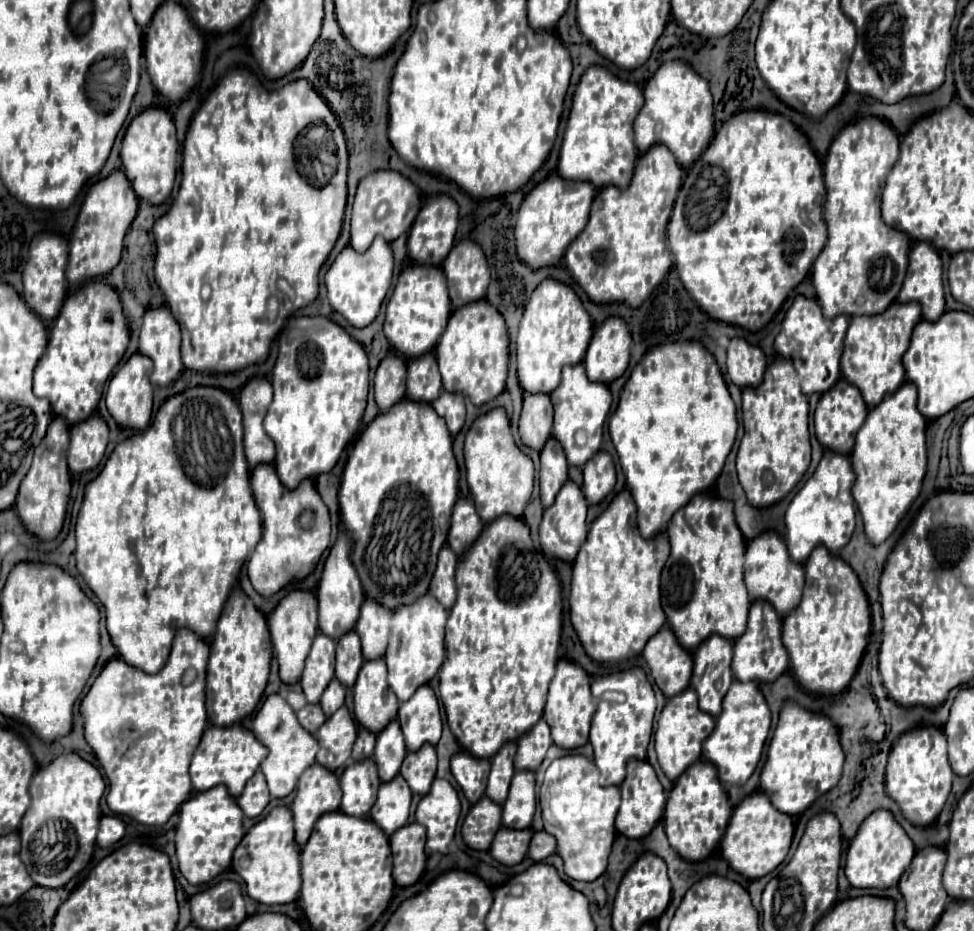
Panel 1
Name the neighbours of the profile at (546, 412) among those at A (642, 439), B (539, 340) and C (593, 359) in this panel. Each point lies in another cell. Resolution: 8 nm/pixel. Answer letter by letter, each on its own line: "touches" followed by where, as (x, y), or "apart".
A: apart
B: touches (537, 392)
C: apart

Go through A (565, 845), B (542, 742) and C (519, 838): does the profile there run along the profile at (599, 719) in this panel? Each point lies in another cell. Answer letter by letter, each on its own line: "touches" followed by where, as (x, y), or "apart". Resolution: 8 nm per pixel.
A: touches (599, 776)
B: apart
C: apart

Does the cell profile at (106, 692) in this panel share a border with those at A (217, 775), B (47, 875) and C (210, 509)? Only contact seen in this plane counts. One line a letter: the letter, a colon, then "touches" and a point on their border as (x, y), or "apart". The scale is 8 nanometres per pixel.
A: touches (192, 756)
B: touches (104, 777)
C: touches (168, 654)

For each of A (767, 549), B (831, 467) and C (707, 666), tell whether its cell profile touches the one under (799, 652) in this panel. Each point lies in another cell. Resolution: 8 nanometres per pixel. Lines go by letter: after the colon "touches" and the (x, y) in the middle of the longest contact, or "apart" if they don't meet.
A: touches (802, 592)
B: touches (823, 548)
C: apart

